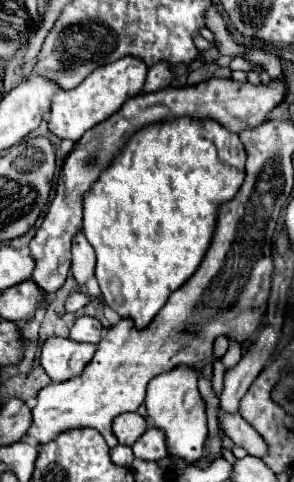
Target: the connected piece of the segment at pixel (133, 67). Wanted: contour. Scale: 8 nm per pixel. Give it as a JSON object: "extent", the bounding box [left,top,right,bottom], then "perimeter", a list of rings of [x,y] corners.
{"extent":[49,57,149,141],"perimeter":[[[123,57],[115,63],[109,63],[109,65],[103,65],[103,67],[95,69],[75,89],[69,89],[69,91],[61,89],[61,91],[55,93],[53,103],[51,103],[49,129],[61,139],[79,141],[87,129],[91,129],[93,125],[105,121],[113,113],[117,113],[117,109],[123,107],[123,103],[127,99],[139,95],[143,91],[147,73],[149,73],[149,67],[135,57]]]}

